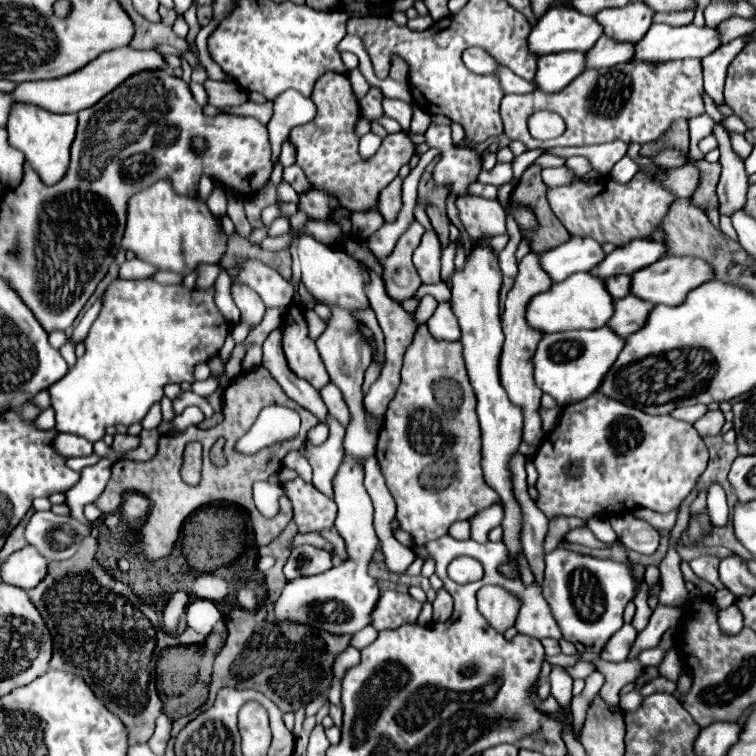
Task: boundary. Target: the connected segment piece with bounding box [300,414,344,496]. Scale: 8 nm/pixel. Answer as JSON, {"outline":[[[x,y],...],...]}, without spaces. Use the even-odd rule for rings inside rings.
{"outline":[[[328,414],[326,424],[330,428],[330,436],[324,444],[314,446],[310,442],[306,442],[300,452],[302,456],[306,456],[306,460],[310,462],[312,470],[314,470],[314,486],[324,492],[326,496],[332,496],[332,478],[344,458],[344,448],[342,448],[342,440],[344,440],[344,426]]]}

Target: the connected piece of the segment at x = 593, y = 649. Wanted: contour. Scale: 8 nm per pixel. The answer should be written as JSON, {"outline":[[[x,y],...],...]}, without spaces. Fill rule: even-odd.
{"outline":[[[562,546],[546,554],[546,578],[542,594],[548,600],[564,638],[572,642],[580,654],[600,654],[608,638],[622,628],[622,612],[636,596],[644,570],[646,566],[638,562],[626,564],[608,558],[594,558]]]}

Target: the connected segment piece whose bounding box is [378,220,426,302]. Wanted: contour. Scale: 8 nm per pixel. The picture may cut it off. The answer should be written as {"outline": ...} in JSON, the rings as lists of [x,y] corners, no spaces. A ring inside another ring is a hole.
{"outline":[[[418,220],[410,224],[410,228],[400,236],[394,252],[386,260],[378,260],[382,266],[382,278],[386,284],[386,292],[390,298],[404,302],[416,294],[416,290],[422,286],[422,280],[412,264],[412,252],[422,240],[422,234],[426,230]]]}

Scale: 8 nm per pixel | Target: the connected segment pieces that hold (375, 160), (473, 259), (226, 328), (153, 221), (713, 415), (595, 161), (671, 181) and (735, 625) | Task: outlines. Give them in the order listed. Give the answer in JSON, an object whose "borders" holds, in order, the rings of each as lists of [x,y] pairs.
{"borders":[[[[326,72],[314,86],[312,100],[318,114],[312,122],[292,128],[290,140],[296,146],[296,164],[304,170],[306,178],[320,190],[328,190],[338,196],[340,204],[350,212],[369,210],[376,206],[379,193],[396,176],[398,170],[410,162],[414,144],[406,134],[390,134],[384,146],[370,158],[362,160],[358,154],[358,136],[354,132],[360,118],[360,104],[352,90],[348,76],[338,72]]],[[[474,242],[474,250],[466,260],[464,270],[456,272],[452,276],[452,310],[458,318],[458,324],[462,328],[462,346],[464,346],[464,360],[466,370],[470,376],[470,384],[478,398],[478,420],[482,428],[482,472],[486,478],[486,484],[494,488],[502,500],[504,508],[504,520],[502,530],[506,542],[506,548],[510,552],[508,564],[502,564],[502,572],[506,578],[520,576],[520,564],[518,554],[522,552],[520,546],[520,532],[522,532],[522,512],[518,508],[518,502],[514,500],[512,492],[512,476],[510,476],[510,456],[518,452],[518,446],[522,442],[522,408],[510,404],[506,390],[502,388],[498,380],[498,356],[502,352],[502,328],[500,328],[500,308],[498,308],[498,294],[502,286],[502,272],[498,268],[496,254],[482,246],[480,242]]],[[[152,278],[112,280],[102,296],[102,310],[84,340],[84,356],[78,358],[76,366],[68,370],[62,380],[50,386],[52,408],[56,410],[56,428],[60,432],[78,434],[90,442],[98,442],[104,438],[108,426],[130,426],[142,422],[152,404],[162,400],[166,384],[194,382],[196,364],[216,358],[224,340],[230,336],[230,330],[230,322],[214,302],[214,286],[198,290],[182,284],[162,286]]],[[[160,180],[130,198],[122,246],[160,270],[174,270],[186,276],[200,264],[218,264],[226,252],[226,242],[228,236],[220,230],[218,220],[200,196],[176,194],[174,188],[170,188],[170,180]]],[[[720,410],[716,412],[706,412],[700,420],[694,422],[694,428],[698,430],[700,438],[706,438],[706,436],[714,436],[714,434],[720,434],[724,426],[724,416]]],[[[615,140],[608,144],[586,146],[586,148],[548,148],[544,154],[554,154],[554,156],[562,156],[562,158],[586,156],[598,174],[608,174],[614,168],[614,164],[622,156],[626,156],[626,144],[621,140]]],[[[686,164],[670,172],[658,172],[660,184],[670,188],[670,192],[676,194],[678,198],[690,198],[694,194],[694,188],[698,188],[698,176],[700,176],[698,168],[694,168],[692,164]]],[[[730,606],[730,608],[726,608],[726,610],[720,610],[720,614],[718,614],[718,624],[720,624],[720,628],[726,632],[726,634],[738,634],[740,630],[742,630],[742,626],[744,626],[744,616],[742,616],[742,612],[738,610],[738,606]]]]}

